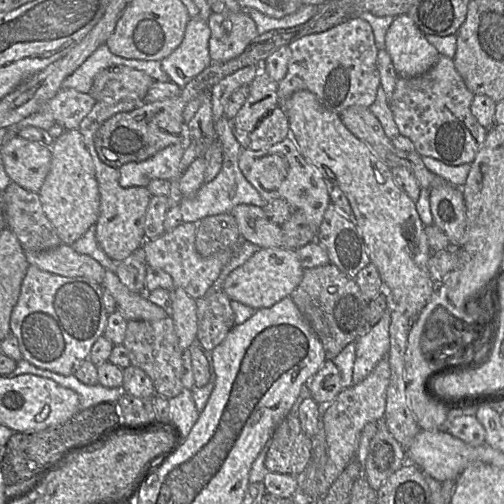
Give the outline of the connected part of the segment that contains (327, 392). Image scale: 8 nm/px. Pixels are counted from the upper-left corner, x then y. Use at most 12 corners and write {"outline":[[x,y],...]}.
{"outline":[[326,360],[307,385],[321,407],[343,390],[339,369]]}

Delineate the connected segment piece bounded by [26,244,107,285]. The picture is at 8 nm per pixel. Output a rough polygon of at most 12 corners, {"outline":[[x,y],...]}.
{"outline":[[62,244],[26,252],[30,265],[102,285],[106,269]]}

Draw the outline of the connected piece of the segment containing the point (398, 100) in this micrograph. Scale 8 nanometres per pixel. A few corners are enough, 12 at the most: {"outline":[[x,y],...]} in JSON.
{"outline":[[453,59],[397,77],[390,107],[419,155],[472,163],[488,133]]}

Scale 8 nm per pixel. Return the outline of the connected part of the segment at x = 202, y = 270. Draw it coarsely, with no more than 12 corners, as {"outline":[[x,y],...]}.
{"outline":[[182,223],[142,248],[148,267],[198,300],[234,250],[202,257],[196,223]]}

